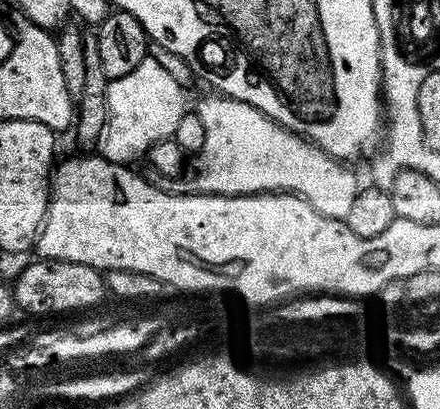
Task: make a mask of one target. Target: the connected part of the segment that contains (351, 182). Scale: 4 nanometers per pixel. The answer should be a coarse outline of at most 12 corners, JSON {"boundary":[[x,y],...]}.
{"boundary":[[248,102],[196,105],[197,191],[292,192],[345,220],[360,182]]}

